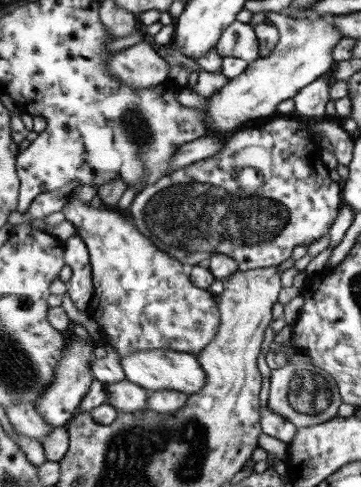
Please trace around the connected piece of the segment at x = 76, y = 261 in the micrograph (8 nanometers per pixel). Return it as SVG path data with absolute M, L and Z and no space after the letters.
M77 235L66 241L64 256L68 267L73 270L68 284L71 301L78 311L86 311L94 297L95 286L91 256L84 239Z

